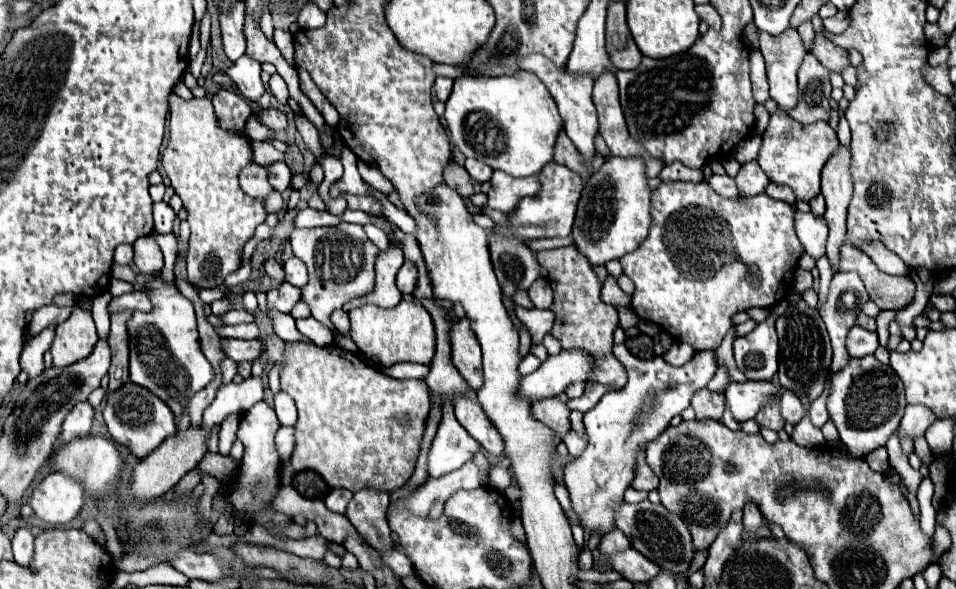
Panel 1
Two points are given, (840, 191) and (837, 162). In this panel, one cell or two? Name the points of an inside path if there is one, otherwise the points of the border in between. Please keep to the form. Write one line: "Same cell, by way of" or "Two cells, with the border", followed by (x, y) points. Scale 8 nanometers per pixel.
Same cell, by way of (837, 190)

